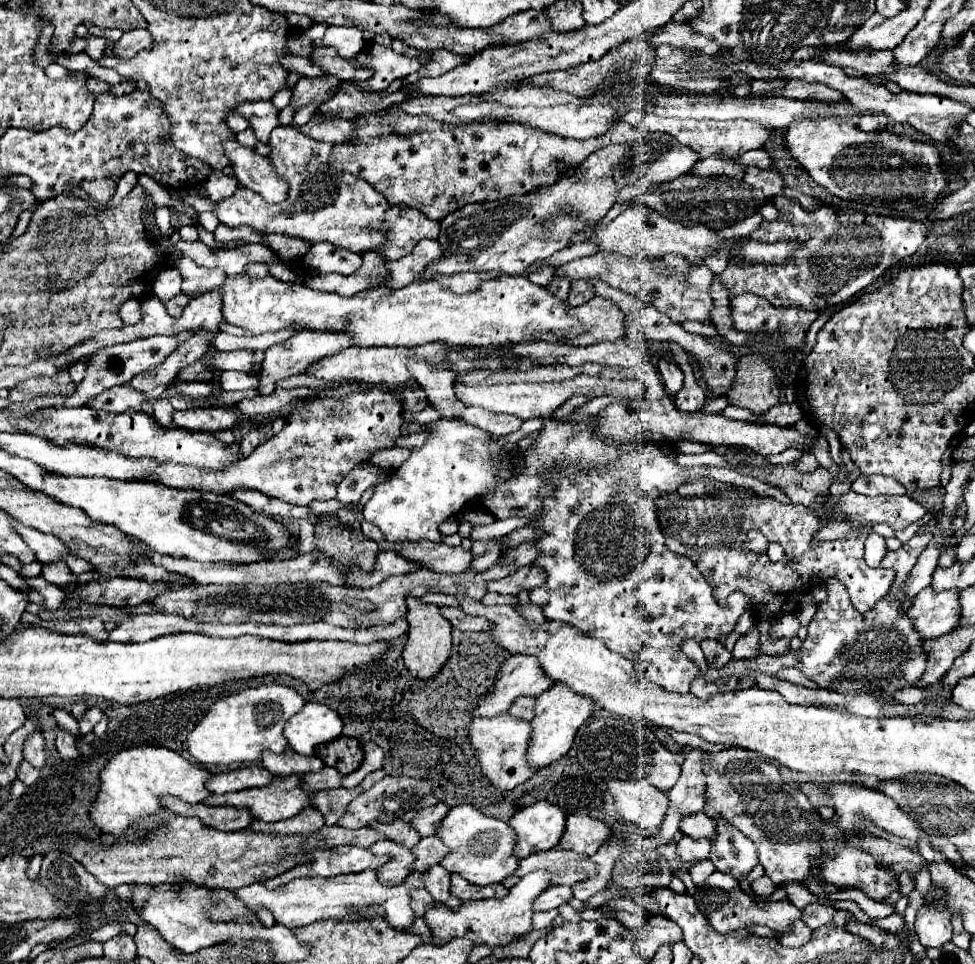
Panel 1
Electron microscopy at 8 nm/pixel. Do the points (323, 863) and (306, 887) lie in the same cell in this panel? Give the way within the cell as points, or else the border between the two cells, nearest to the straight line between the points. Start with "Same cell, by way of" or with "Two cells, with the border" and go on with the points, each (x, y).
Two cells, with the border (267, 887), (276, 888), (279, 887), (279, 884), (289, 883), (295, 878), (330, 878), (336, 875), (358, 874), (362, 873), (362, 871)

